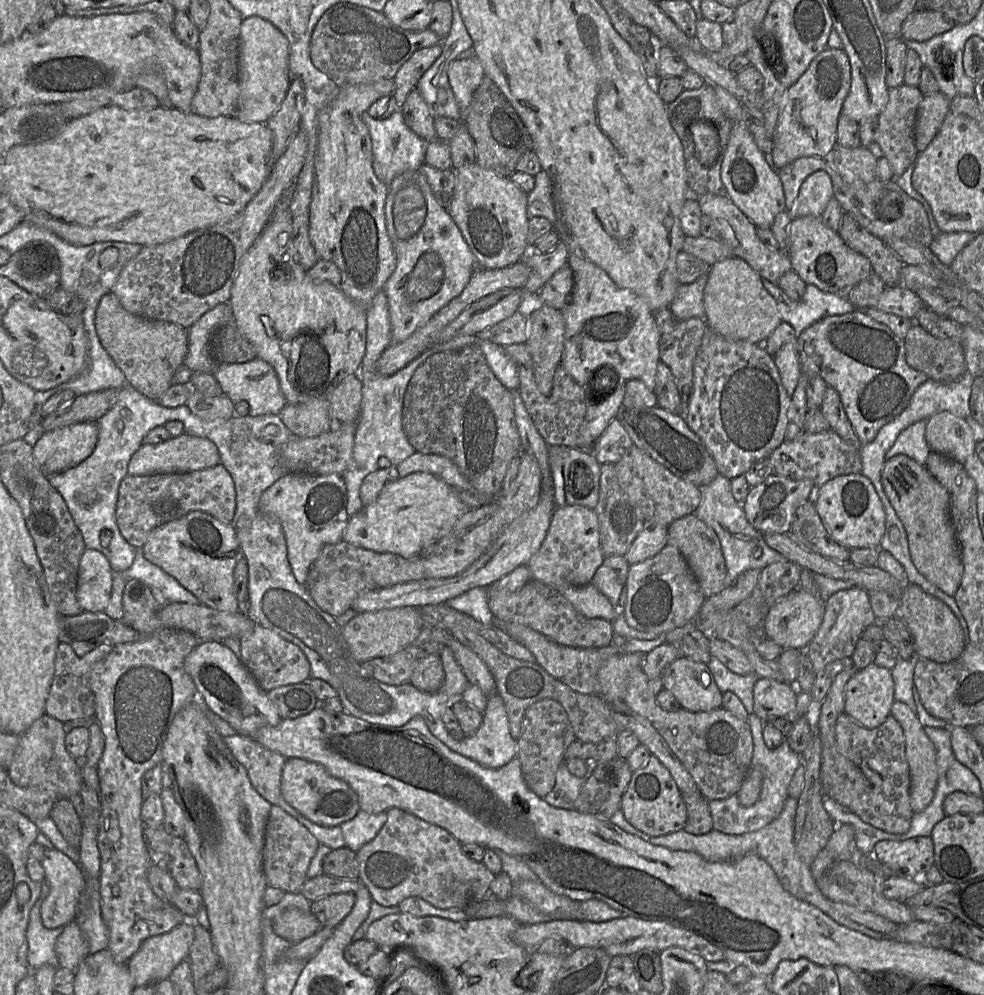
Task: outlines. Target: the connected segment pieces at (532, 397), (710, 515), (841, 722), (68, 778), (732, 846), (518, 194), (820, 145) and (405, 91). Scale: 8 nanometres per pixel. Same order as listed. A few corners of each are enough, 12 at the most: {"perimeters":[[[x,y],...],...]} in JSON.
{"perimeters":[[[527,344],[504,351],[518,392],[548,445],[579,448],[587,388],[560,364],[552,391],[538,390]],[[718,474],[694,514],[719,539],[728,585],[785,559]],[[845,712],[823,794],[892,834],[910,827],[905,739]],[[45,713],[22,734],[7,772],[60,799],[84,785],[64,723]],[[798,800],[760,830],[728,835],[681,830],[647,842],[710,862],[756,854],[782,887],[841,926],[880,933],[832,908],[794,843]],[[477,162],[447,211],[482,269],[528,252],[528,194]],[[826,48],[788,88],[771,151],[776,169],[829,158],[850,85]],[[422,48],[399,68],[392,94],[402,108],[409,93],[442,53]]]}

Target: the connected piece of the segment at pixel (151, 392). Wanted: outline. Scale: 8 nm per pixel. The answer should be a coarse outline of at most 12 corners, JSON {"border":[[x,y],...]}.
{"border":[[114,293],[95,326],[129,386],[156,401],[187,329],[134,315]]}

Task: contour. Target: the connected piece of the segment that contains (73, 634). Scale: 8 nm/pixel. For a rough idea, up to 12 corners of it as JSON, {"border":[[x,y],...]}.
{"border":[[102,612],[60,615],[60,643],[83,656],[141,635]]}

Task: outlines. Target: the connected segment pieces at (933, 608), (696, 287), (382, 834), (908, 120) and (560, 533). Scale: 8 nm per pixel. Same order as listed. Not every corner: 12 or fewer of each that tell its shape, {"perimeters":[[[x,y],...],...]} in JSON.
{"perimeters":[[[904,584],[896,616],[917,657],[938,663],[967,643],[951,609]],[[708,274],[680,284],[669,306],[677,319],[704,318]],[[401,808],[356,853],[372,900],[464,909],[496,875]],[[918,87],[891,88],[874,142],[894,179],[915,164]],[[557,507],[527,567],[552,588],[591,583],[605,556],[594,509]]]}

